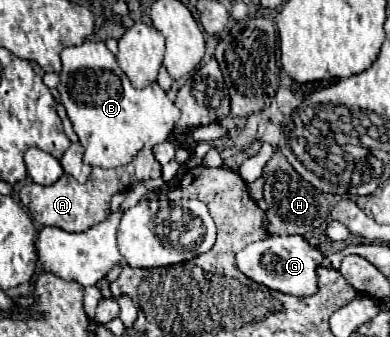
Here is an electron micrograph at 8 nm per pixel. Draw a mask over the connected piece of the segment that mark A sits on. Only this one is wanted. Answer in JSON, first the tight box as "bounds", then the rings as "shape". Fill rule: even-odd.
{"bounds":[20,148,162,232],"shape":[[[148,148],[148,150],[140,150],[140,154],[128,166],[120,166],[120,168],[112,168],[112,170],[94,168],[90,178],[84,184],[76,182],[68,174],[64,174],[58,182],[54,182],[50,186],[40,186],[40,184],[30,182],[20,190],[20,200],[24,206],[30,208],[32,218],[38,224],[56,226],[66,232],[84,232],[92,224],[102,222],[110,214],[110,198],[116,192],[126,192],[138,182],[144,182],[150,178],[160,178],[160,176],[162,176],[162,166],[154,158],[154,152]]]}

